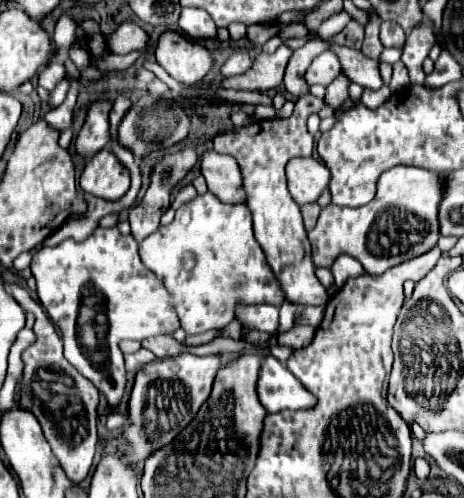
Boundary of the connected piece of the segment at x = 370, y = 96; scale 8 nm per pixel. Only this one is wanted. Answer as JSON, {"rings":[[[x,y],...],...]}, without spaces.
{"rings":[[[382,87],[382,89],[378,89],[378,91],[364,89],[364,93],[362,93],[362,97],[360,97],[360,101],[358,101],[358,103],[362,103],[364,107],[370,107],[370,109],[380,107],[380,105],[384,103],[384,87]]]}

